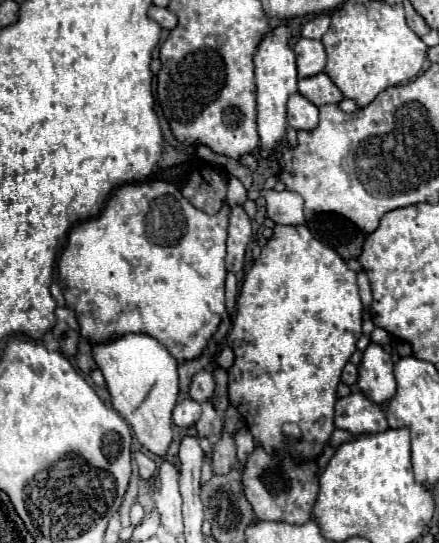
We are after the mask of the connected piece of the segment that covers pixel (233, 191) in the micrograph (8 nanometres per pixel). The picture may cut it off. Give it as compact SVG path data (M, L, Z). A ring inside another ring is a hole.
M231 178L229 184L227 184L227 196L225 196L225 202L229 208L235 208L239 204L243 204L247 200L247 190L245 186L237 180L237 178Z

